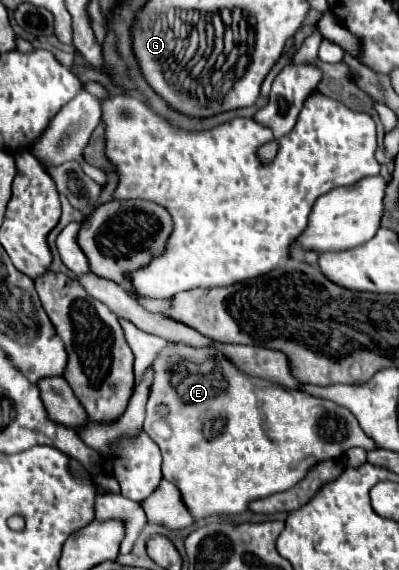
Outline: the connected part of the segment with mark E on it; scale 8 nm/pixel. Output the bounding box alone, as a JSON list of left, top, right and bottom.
[78,341,370,521]

